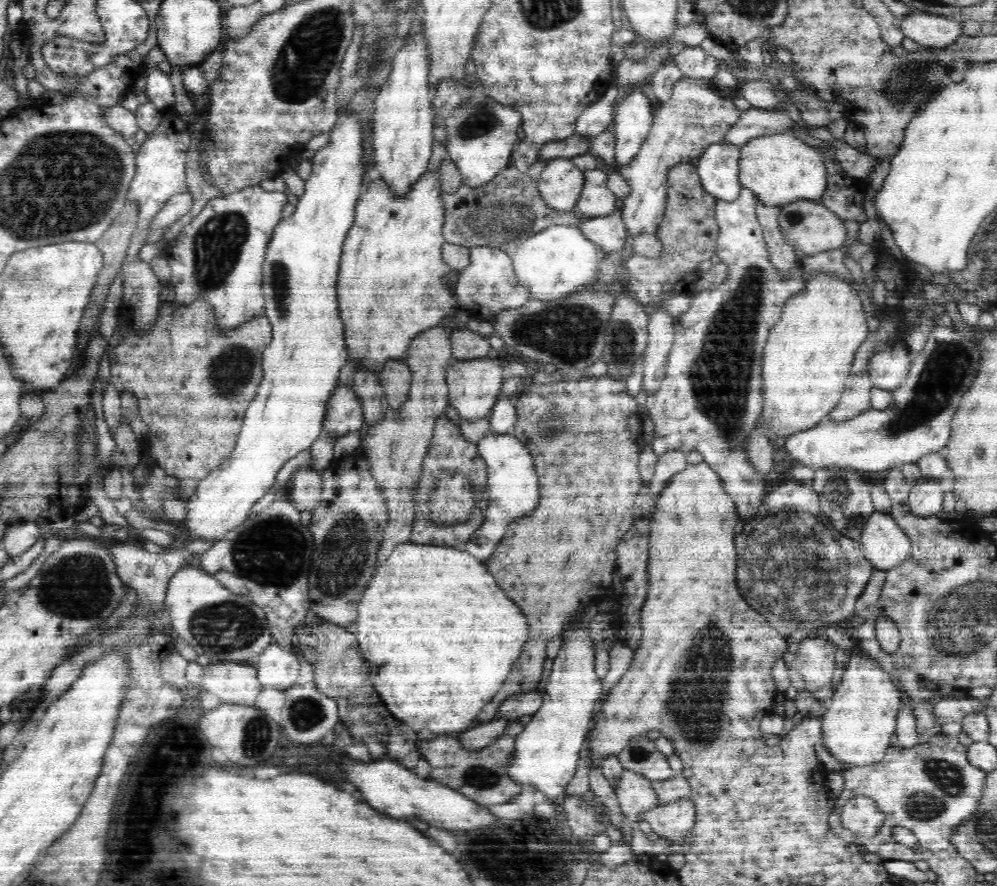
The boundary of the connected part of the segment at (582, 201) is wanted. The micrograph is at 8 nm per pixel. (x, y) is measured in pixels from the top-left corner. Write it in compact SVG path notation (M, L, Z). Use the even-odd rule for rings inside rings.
M586 170L576 211L583 218L603 217L616 210L617 196L607 187L608 174L604 170Z

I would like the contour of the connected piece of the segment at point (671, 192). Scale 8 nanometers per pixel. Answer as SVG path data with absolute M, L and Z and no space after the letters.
M694 162L681 163L668 171L667 203L662 222L655 234L661 242L659 257L646 257L633 253L624 262L622 278L624 289L648 311L663 309L660 305L666 294L690 295L698 278L698 265L715 254L719 226L715 217L717 198L714 198L700 181Z

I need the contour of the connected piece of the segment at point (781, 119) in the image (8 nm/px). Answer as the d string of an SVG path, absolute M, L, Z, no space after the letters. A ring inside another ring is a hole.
M750 108L742 113L740 120L724 136L724 143L744 145L758 136L786 133L795 124L787 111Z

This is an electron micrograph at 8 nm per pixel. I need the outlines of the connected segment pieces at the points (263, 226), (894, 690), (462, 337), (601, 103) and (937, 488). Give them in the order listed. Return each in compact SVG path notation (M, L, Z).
M259 185L243 188L227 197L212 197L208 200L204 209L162 251L162 257L169 261L171 268L169 282L175 300L185 305L200 298L209 302L222 332L230 332L248 320L263 315L263 264L266 249L274 227L282 220L282 208L286 203L287 196L283 192L264 191Z
M855 650L845 667L840 684L836 686L832 698L828 700L826 712L821 716L821 744L826 746L842 764L844 763L846 768L880 762L884 758L886 750L891 747L890 738L894 736L896 716L898 716L898 710L902 708L902 704L902 689L893 674L884 671L878 661L869 659Z
M456 329L449 336L451 338L452 356L458 361L491 358L489 339L480 333L469 329Z
M610 85L600 99L594 100L590 106L584 108L584 112L580 113L575 124L575 134L593 138L607 131L613 122L615 113L613 107L616 106L618 97L619 89L615 85Z
M922 478L911 487L906 504L916 516L931 516L943 511L944 490L939 479Z

